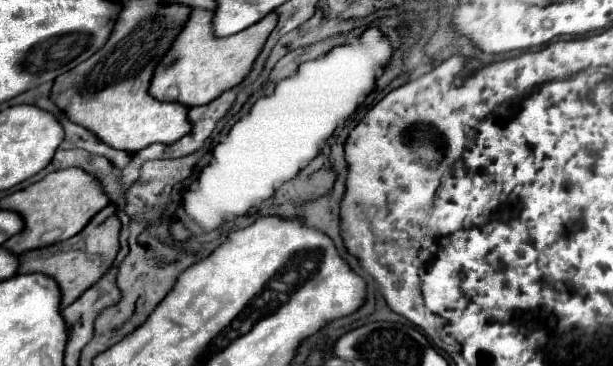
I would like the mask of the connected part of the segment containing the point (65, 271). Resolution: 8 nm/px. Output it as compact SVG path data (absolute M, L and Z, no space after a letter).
M109 204L107 208L97 212L77 236L73 236L65 242L59 242L59 244L53 244L47 248L39 248L39 250L29 250L29 252L17 256L19 258L17 274L39 272L39 274L45 274L51 280L55 280L61 290L61 306L59 308L65 308L79 294L83 294L89 286L93 286L113 264L113 260L119 252L119 230L121 230L121 222L115 216L115 206Z

